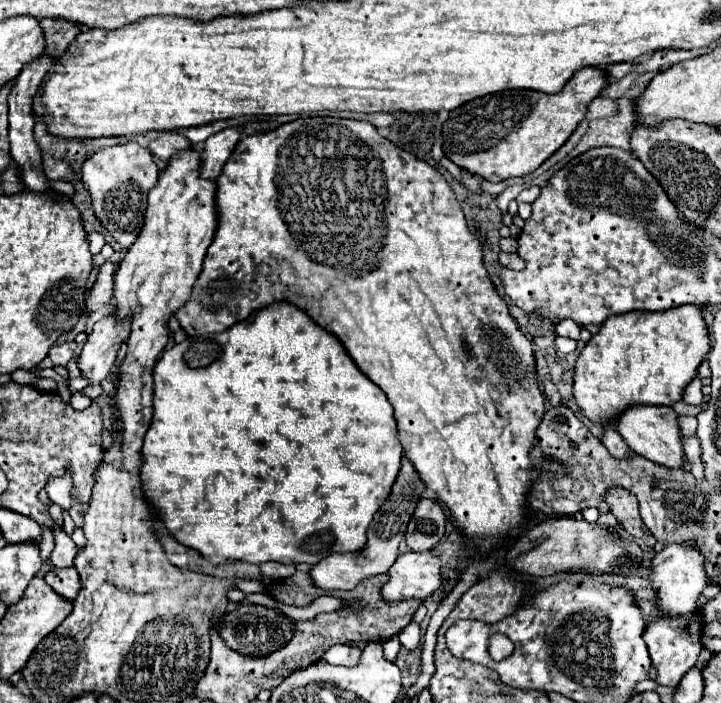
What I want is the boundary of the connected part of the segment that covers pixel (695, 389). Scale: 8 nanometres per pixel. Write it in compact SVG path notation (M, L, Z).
M696 377L688 387L686 387L686 393L684 393L684 399L686 403L690 405L700 405L704 401L704 393L702 393L702 383L700 383L700 377Z

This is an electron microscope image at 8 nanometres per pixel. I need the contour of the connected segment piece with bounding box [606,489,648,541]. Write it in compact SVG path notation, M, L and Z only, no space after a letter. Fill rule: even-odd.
M610 489L606 493L606 503L610 507L610 511L614 513L614 517L618 519L618 523L636 539L644 541L648 537L646 525L640 517L640 505L636 495L632 495L626 489Z

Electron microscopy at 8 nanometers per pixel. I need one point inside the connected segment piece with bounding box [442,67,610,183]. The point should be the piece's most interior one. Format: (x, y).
(508, 134)

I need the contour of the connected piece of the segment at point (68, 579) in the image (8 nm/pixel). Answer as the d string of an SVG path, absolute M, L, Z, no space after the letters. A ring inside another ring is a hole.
M70 567L70 569L52 569L52 571L46 573L44 579L58 595L64 595L68 601L74 601L76 591L80 589L78 571L74 567Z

